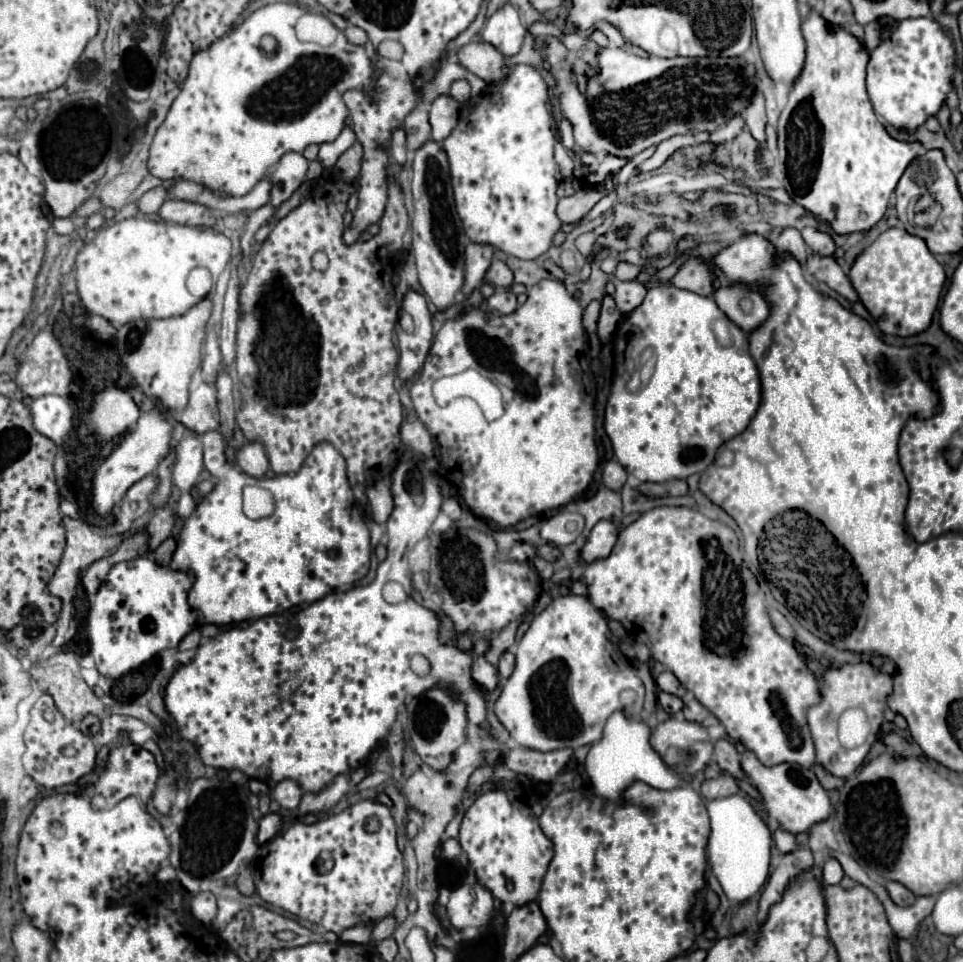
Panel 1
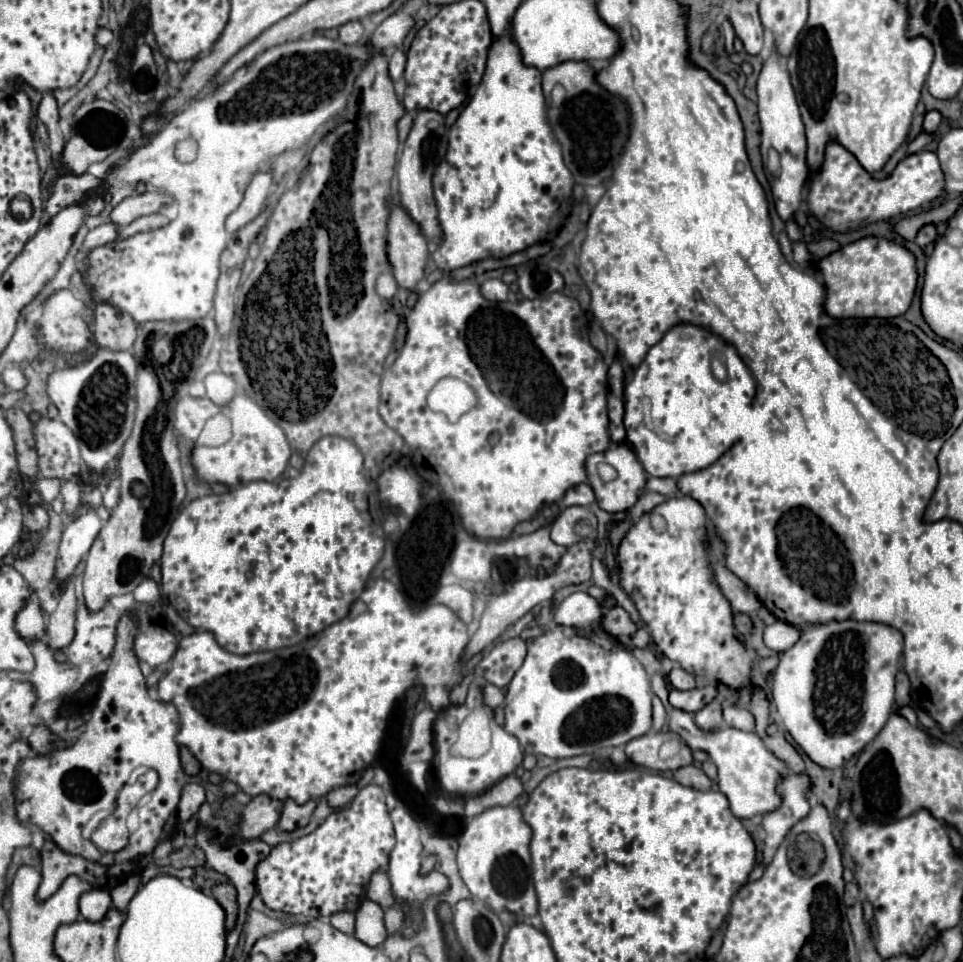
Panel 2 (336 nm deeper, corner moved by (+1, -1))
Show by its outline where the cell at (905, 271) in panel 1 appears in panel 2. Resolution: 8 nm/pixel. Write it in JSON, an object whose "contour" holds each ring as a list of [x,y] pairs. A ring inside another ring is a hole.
{"contour":[[[862,238],[854,244],[848,244],[840,248],[838,252],[832,252],[826,258],[820,258],[812,264],[822,274],[824,286],[826,286],[826,300],[824,310],[832,318],[894,318],[904,314],[914,298],[916,290],[916,260],[914,254],[902,248],[896,242],[884,240],[884,238]]]}

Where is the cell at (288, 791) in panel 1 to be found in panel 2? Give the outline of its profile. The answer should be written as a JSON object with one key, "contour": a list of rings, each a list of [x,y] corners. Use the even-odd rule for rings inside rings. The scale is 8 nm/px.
{"contour":[[[266,794],[252,798],[240,814],[238,834],[242,834],[242,838],[260,838],[266,830],[272,830],[278,824],[280,812],[282,812],[280,800],[274,800]]]}

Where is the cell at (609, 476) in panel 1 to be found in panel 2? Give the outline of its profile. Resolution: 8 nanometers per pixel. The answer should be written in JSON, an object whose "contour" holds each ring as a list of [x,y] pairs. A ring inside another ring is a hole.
{"contour":[[[586,482],[570,488],[562,498],[562,506],[576,506],[576,504],[578,506],[588,506],[592,502],[594,502],[594,492]]]}

